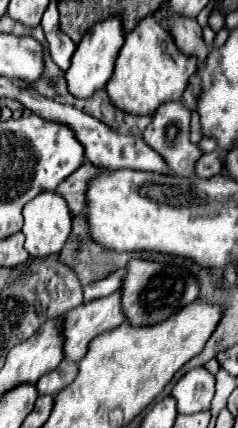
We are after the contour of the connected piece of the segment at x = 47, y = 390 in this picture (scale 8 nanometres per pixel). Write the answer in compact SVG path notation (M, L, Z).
M60 362L58 368L54 368L52 372L44 374L38 382L36 382L36 390L40 396L44 394L56 394L58 390L62 390L64 386L68 386L78 374L78 366L76 364L70 364L70 362Z

